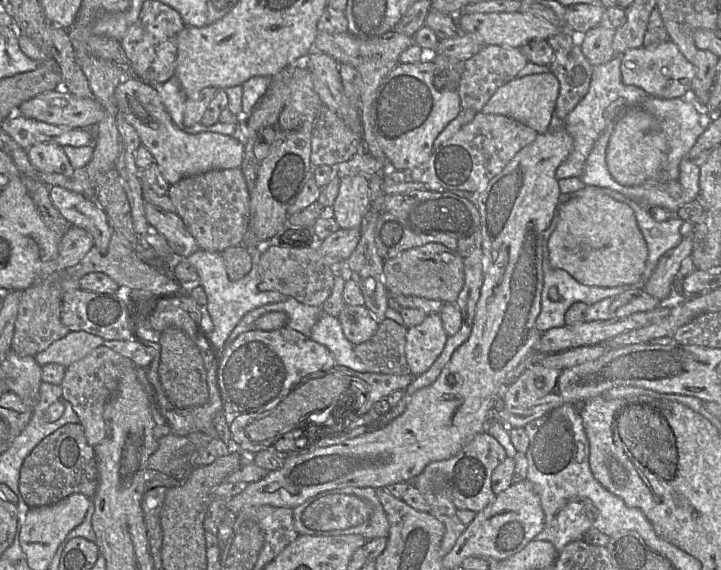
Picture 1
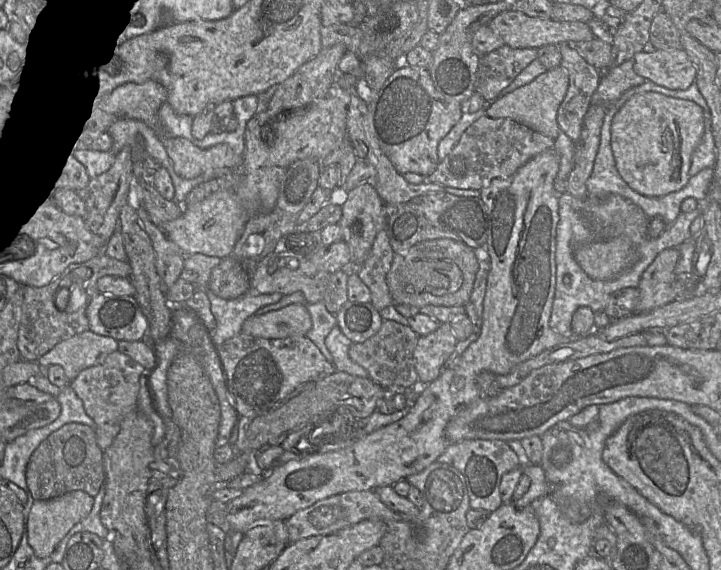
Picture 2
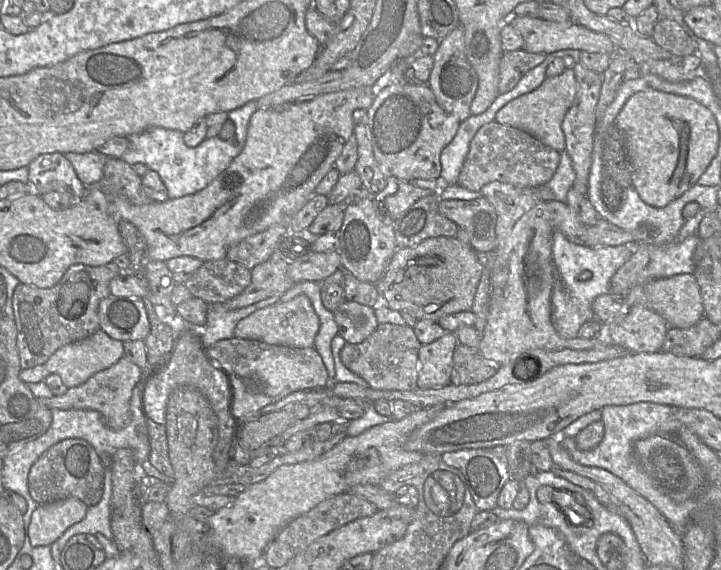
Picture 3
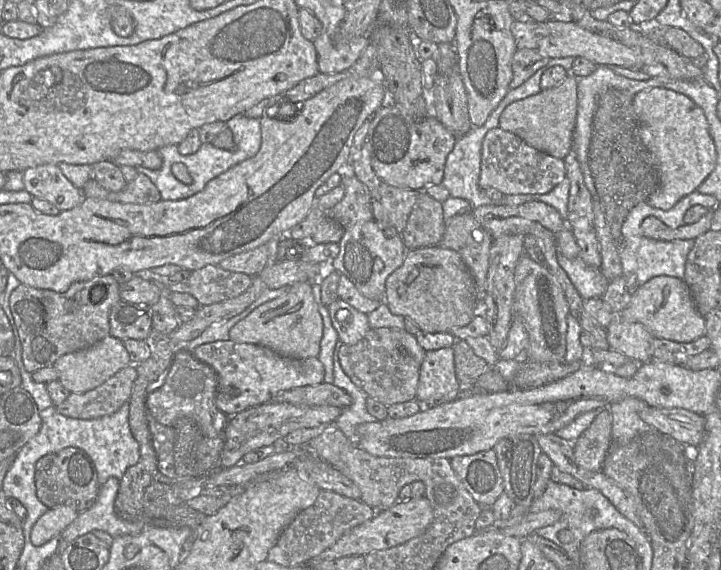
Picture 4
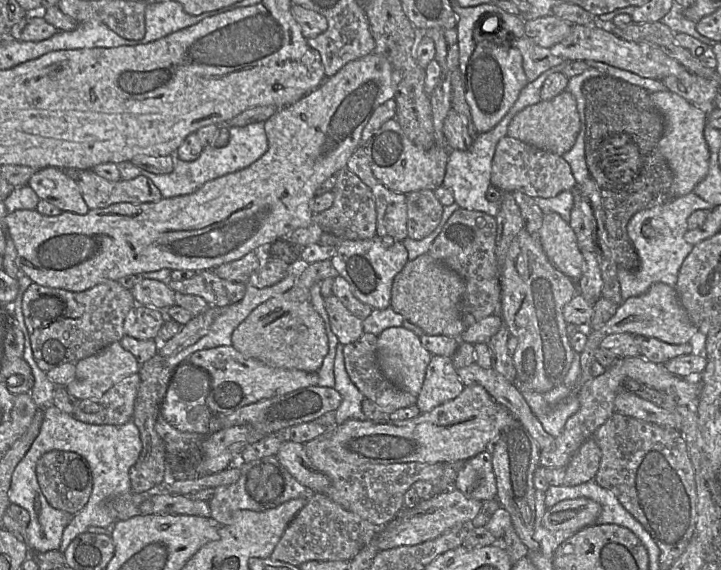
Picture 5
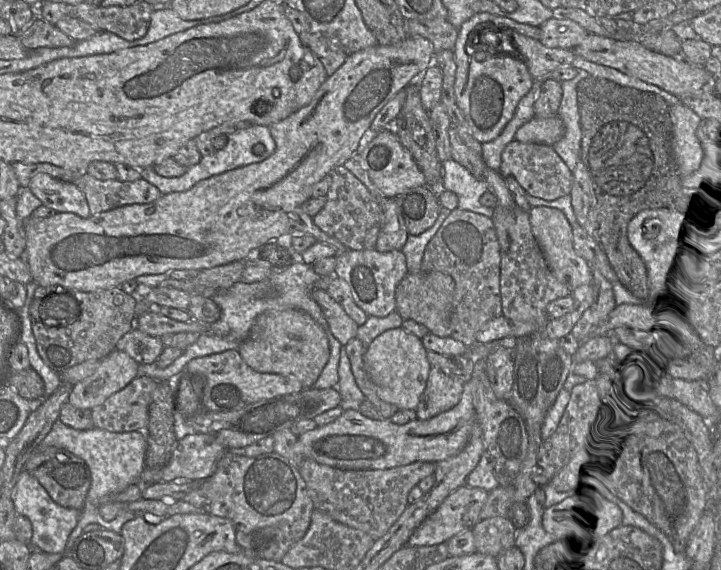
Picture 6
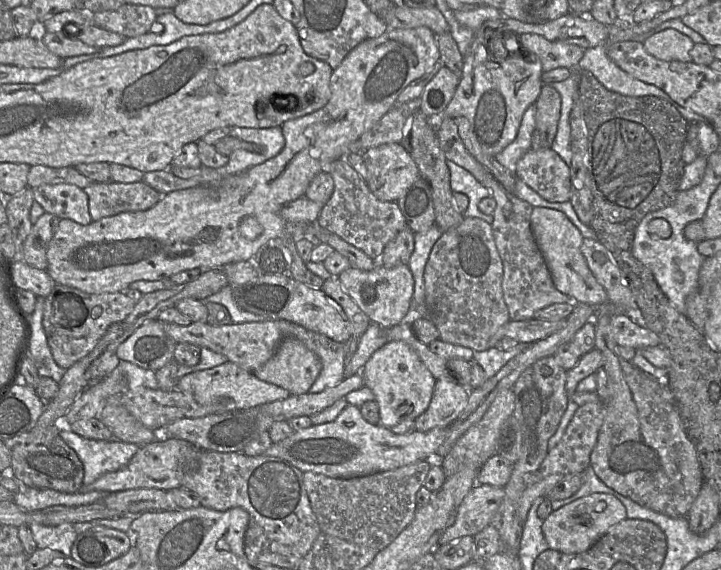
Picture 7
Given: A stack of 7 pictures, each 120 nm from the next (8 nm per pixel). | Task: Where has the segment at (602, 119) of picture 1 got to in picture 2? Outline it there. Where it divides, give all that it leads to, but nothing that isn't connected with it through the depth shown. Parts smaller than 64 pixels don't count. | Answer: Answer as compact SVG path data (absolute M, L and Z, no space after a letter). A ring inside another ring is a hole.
M628 60L603 71L599 85L592 95L591 105L603 105L609 108L626 91L643 84L646 79L636 74L633 66L633 60Z

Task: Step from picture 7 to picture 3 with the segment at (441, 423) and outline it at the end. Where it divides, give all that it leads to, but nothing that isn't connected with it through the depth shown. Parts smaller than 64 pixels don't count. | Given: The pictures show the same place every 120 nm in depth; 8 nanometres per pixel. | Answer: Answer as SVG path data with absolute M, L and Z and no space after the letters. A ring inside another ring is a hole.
M447 332L438 340L421 345L417 386L427 390L451 383L454 377L453 354L458 345L455 333Z

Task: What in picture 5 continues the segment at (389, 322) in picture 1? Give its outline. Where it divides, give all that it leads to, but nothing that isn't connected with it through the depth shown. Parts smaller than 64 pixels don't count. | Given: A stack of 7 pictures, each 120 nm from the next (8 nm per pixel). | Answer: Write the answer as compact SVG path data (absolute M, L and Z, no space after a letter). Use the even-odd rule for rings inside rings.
M363 333L355 342L343 345L343 357L346 372L353 384L366 399L374 402L389 415L398 409L417 404L417 396L399 389L382 374L376 357L377 340L378 336L372 333Z

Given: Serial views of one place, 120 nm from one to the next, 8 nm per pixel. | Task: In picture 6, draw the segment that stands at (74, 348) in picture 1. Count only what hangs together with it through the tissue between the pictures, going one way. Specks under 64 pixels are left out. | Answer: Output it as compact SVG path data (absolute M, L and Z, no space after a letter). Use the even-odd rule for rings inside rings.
M115 349L100 360L92 375L73 385L68 402L76 408L92 410L136 378L138 366L127 353Z

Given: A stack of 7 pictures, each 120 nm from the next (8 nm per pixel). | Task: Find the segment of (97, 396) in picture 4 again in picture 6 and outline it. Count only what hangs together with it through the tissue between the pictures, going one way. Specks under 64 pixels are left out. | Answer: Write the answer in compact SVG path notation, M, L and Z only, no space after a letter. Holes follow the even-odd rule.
M137 376L126 387L91 410L94 426L110 432L146 431L149 406L158 382Z

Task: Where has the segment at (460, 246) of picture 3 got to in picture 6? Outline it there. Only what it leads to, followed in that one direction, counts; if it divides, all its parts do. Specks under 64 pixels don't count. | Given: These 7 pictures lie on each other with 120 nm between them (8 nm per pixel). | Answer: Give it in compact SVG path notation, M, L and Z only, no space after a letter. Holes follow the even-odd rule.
M420 272L408 273L395 291L396 311L404 320L414 320L426 326L431 334L438 337L450 337L454 279L445 273Z

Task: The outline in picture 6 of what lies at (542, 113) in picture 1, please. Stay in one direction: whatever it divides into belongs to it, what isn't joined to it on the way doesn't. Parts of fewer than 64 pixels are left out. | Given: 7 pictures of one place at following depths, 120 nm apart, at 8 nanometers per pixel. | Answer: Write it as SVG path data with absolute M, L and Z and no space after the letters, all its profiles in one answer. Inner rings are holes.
M559 115L549 118L534 116L516 131L514 140L553 146L563 137L564 132L565 126Z

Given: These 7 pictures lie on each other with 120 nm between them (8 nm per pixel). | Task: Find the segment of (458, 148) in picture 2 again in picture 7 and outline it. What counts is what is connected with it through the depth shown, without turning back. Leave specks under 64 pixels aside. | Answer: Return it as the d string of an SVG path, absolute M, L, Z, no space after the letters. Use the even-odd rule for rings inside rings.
M531 148L517 162L515 174L549 202L570 201L570 168L552 148Z

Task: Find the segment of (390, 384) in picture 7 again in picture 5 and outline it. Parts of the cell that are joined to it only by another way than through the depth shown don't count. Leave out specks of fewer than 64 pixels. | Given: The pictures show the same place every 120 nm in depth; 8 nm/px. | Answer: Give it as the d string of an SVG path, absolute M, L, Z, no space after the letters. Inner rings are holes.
M402 326L384 330L378 336L376 357L379 368L388 381L399 389L418 397L432 354L421 344L417 335Z

